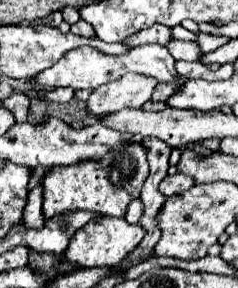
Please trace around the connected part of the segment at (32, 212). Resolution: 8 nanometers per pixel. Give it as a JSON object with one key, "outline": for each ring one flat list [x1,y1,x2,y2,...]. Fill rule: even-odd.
{"outline":[[38,185,34,191,28,193,28,205,24,209,24,225,38,229,44,225,44,213,42,213,42,185]]}

